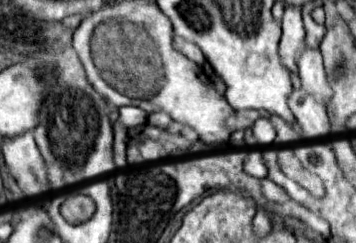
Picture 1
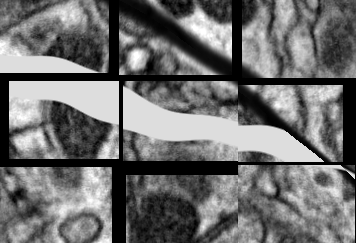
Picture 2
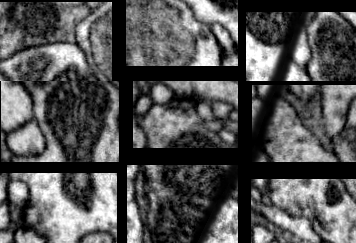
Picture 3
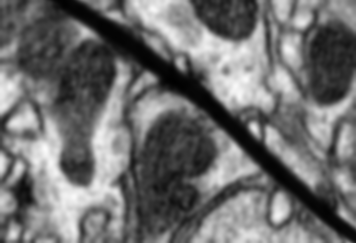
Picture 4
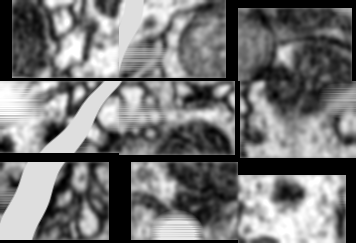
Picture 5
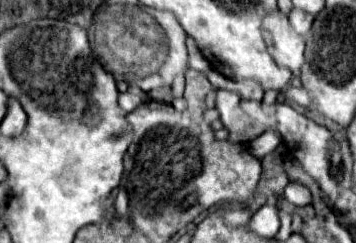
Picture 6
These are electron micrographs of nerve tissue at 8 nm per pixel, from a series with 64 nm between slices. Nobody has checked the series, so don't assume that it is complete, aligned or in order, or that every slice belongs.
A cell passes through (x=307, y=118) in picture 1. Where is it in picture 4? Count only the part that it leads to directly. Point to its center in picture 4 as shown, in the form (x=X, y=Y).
(x=280, y=80)

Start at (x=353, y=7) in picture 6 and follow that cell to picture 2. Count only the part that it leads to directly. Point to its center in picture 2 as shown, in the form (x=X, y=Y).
(x=342, y=63)

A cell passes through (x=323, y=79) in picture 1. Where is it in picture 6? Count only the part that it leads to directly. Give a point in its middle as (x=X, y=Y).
(x=303, y=21)

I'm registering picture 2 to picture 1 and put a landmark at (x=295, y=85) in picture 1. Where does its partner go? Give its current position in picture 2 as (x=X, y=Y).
(x=284, y=73)

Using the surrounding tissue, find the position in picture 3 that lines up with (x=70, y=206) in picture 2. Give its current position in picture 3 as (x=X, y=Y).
(x=82, y=217)

